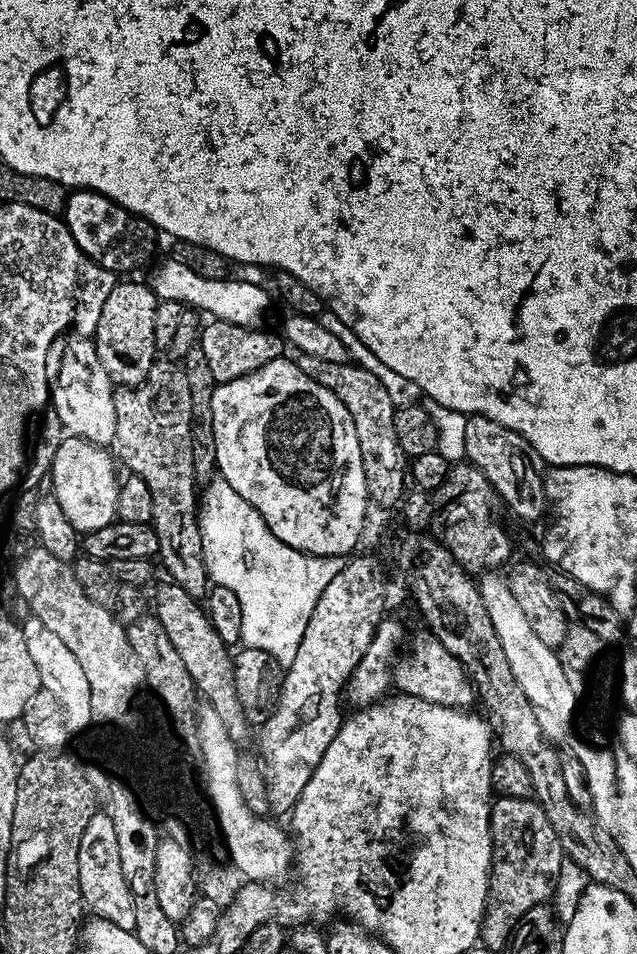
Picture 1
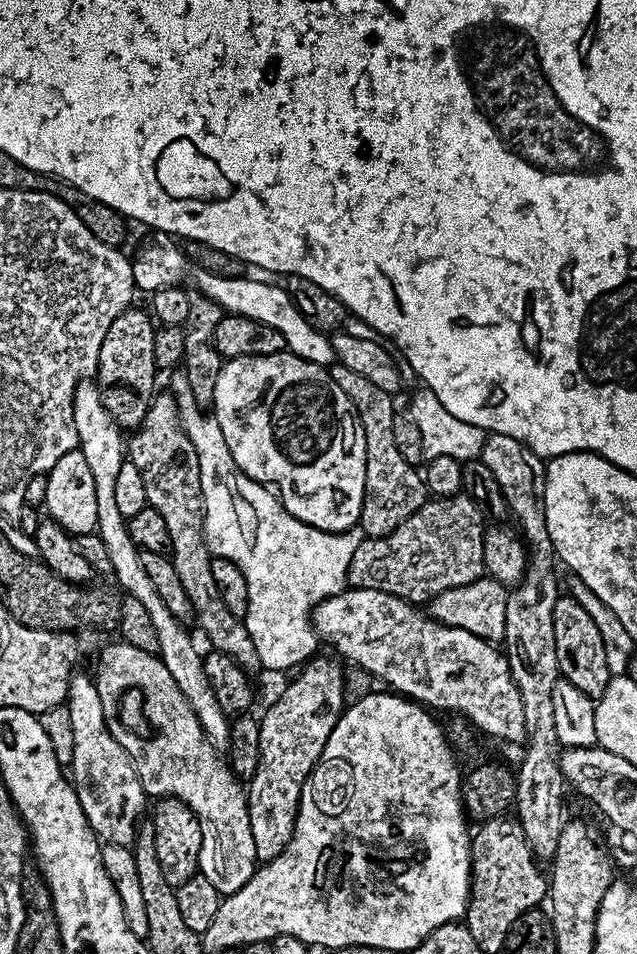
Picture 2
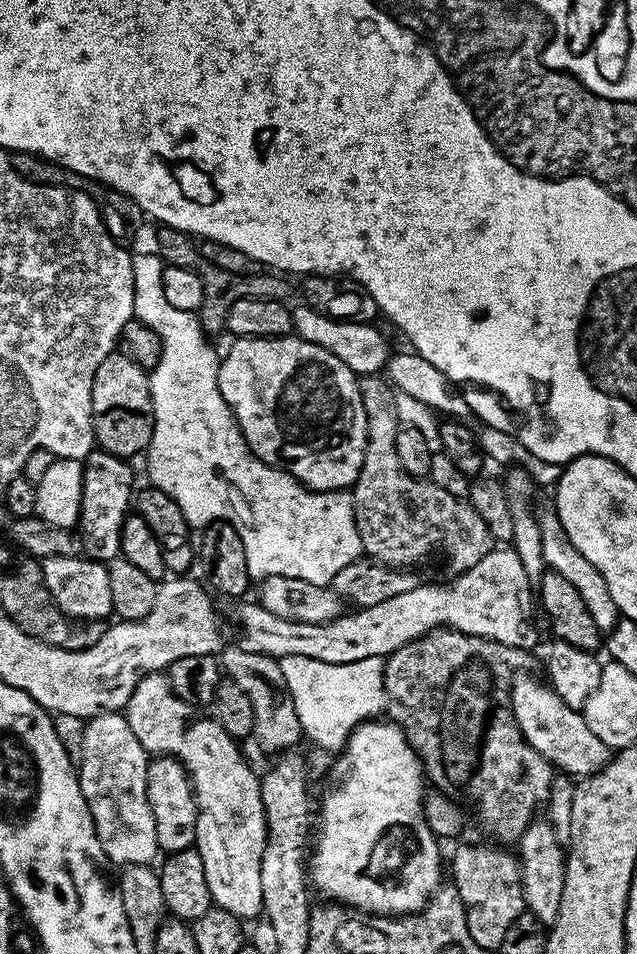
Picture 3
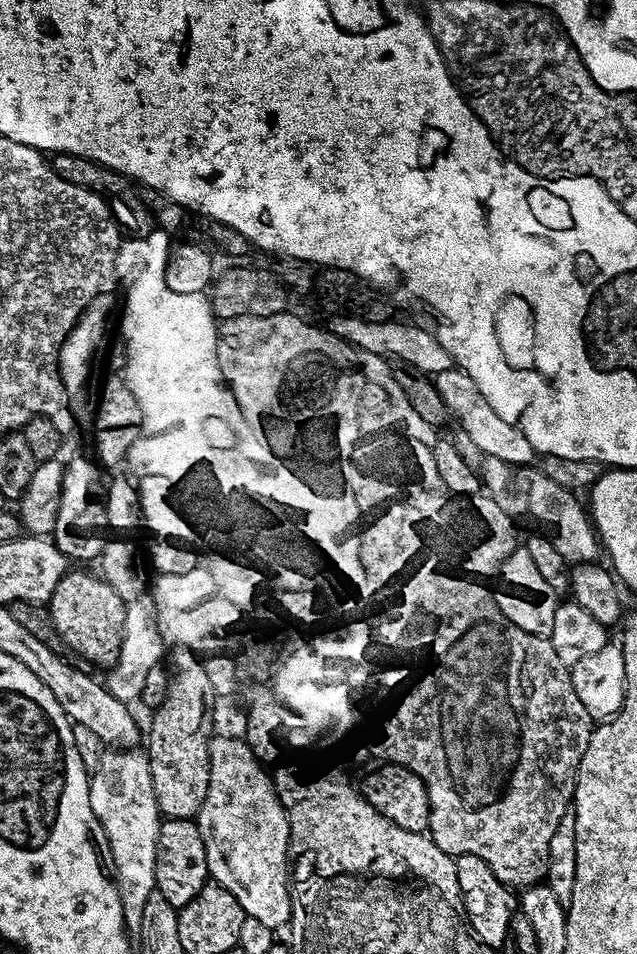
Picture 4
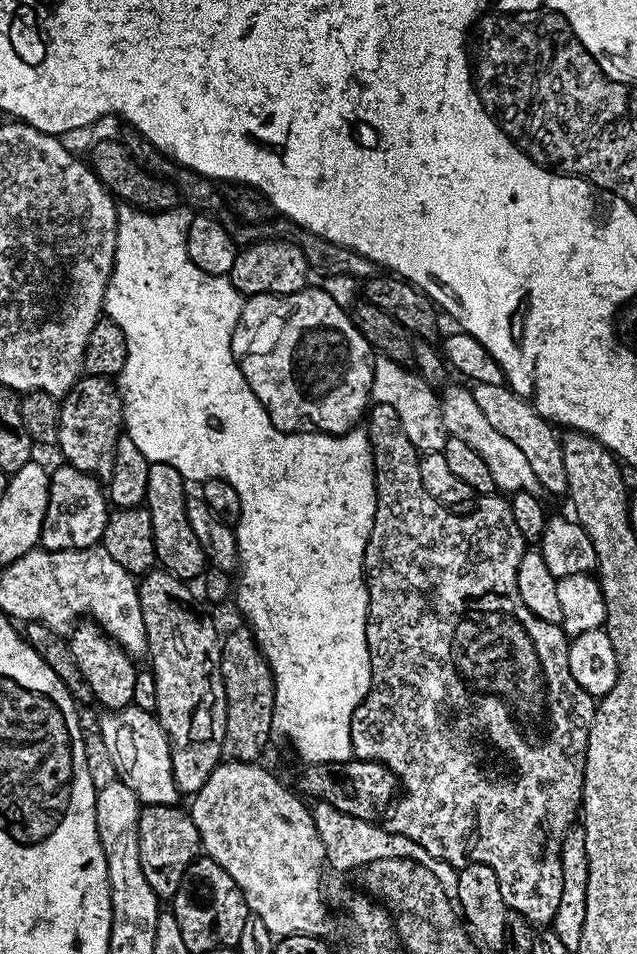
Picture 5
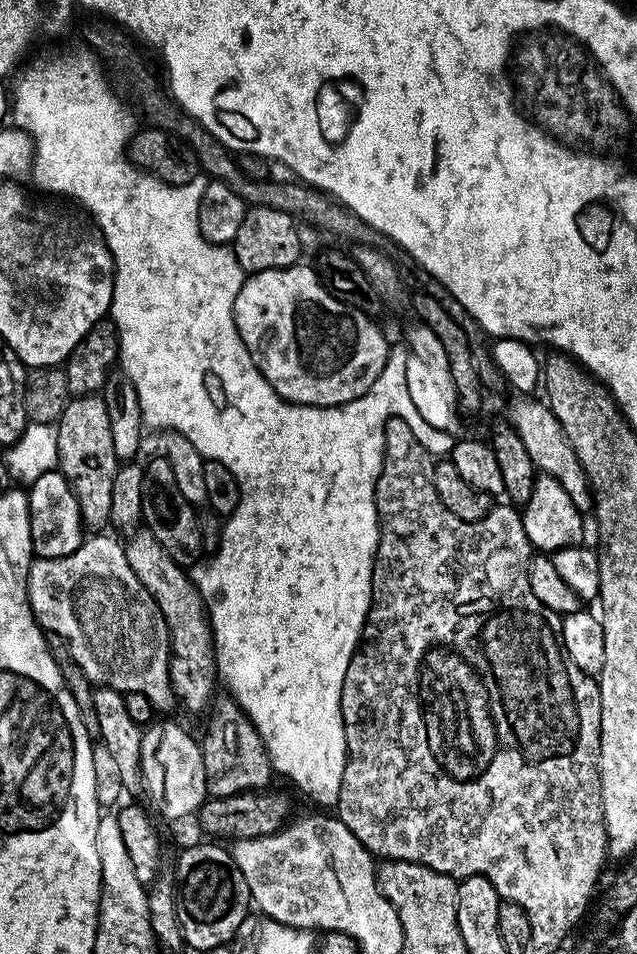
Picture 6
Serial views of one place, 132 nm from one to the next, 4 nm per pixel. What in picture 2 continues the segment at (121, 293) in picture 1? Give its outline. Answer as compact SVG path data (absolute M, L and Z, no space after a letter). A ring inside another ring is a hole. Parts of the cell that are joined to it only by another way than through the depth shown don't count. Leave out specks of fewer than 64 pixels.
M129 306L121 316L114 318L114 322L110 322L110 330L106 330L106 338L102 338L94 373L100 397L121 430L135 430L140 427L157 391L155 388L158 369L154 362L156 328L149 313L136 307Z

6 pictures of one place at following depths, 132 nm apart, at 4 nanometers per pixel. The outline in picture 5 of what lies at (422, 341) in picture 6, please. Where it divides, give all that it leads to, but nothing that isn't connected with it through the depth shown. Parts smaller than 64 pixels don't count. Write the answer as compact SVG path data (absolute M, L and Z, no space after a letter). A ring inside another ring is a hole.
M452 382L439 393L442 422L448 435L462 438L462 442L466 442L466 446L471 446L480 455L490 469L490 474L494 477L497 489L501 493L539 493L541 491L540 483L534 470L530 470L530 462L526 462L522 450L518 450L518 446L514 446L514 442L510 442L510 438L504 437L499 430L494 430L494 425L482 414L478 402L474 402L472 388L464 387L466 388L459 388L455 382Z

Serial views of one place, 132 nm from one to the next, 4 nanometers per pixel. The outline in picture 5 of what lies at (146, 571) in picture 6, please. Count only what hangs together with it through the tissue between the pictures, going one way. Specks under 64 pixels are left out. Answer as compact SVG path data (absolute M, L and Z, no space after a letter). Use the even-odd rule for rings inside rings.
M153 570L146 573L138 584L140 590L140 605L142 606L142 622L146 622L146 638L148 639L147 659L152 659L150 671L156 683L156 711L154 713L160 725L164 728L164 733L168 736L168 741L172 747L172 769L174 770L174 782L182 794L195 794L206 786L206 778L222 762L224 756L224 735L226 734L226 690L222 682L222 670L220 669L220 641L221 633L216 633L216 624L204 612L199 612L192 605L192 592L185 581L179 580L176 576L171 576L163 570Z

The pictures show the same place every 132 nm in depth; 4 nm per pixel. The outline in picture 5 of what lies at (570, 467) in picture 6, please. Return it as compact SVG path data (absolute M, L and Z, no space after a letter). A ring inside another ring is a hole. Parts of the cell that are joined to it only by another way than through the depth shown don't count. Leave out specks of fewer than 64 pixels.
M507 383L476 384L472 388L472 393L474 402L478 402L482 414L494 425L494 430L499 430L504 437L510 438L510 442L514 442L514 446L518 446L518 450L522 450L522 455L526 457L526 462L530 462L530 470L534 470L541 489L545 493L553 492L554 495L563 497L568 491L568 483L564 446L557 429L538 415L531 403L512 391Z

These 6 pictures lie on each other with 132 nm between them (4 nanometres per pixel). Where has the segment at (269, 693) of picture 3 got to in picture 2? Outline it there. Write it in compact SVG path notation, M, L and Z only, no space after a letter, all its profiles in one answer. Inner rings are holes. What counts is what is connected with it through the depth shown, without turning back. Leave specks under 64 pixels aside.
M157 395L153 399L146 418L131 433L132 440L130 436L127 441L126 456L134 466L138 466L138 474L142 474L148 507L162 514L166 530L170 530L170 559L190 597L195 623L200 623L205 638L212 643L209 645L215 651L230 654L246 670L256 670L260 668L260 659L258 650L254 650L248 627L241 617L230 614L230 609L226 602L222 602L222 594L218 594L218 585L214 582L214 557L209 552L204 537L204 499L198 454L194 450L193 440L184 433L180 405L176 403L175 395L167 395Z

